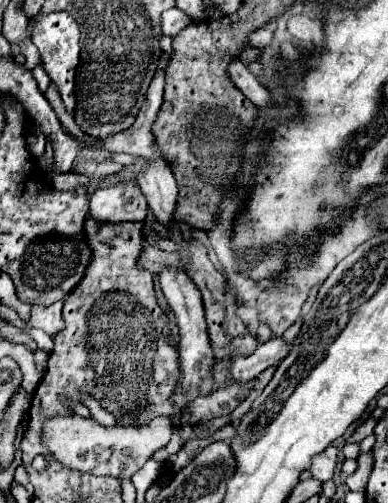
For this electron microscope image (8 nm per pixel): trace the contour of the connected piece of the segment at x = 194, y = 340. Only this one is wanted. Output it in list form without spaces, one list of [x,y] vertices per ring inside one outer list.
[[[163,270],[161,272],[161,290],[175,314],[177,326],[179,326],[179,360],[183,370],[183,390],[185,390],[185,402],[193,402],[197,396],[207,396],[213,392],[213,374],[211,364],[215,362],[215,352],[207,334],[207,322],[205,322],[205,308],[201,300],[201,292],[193,284],[193,280],[187,274],[181,274],[177,270]]]

